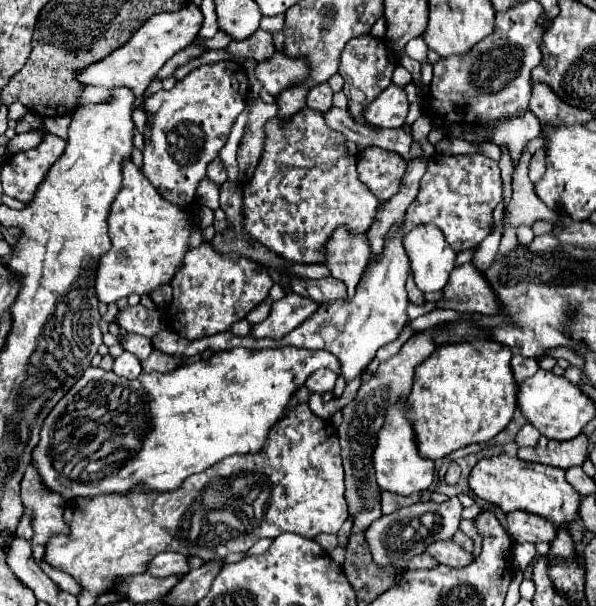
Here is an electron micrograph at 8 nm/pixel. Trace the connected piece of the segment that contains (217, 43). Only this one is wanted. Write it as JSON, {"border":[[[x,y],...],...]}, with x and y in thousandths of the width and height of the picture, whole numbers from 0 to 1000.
{"border":[[[364,51],[364,58],[361,61],[354,61],[354,64],[337,64],[337,61],[331,61],[331,68],[324,71],[324,74],[334,74],[334,78],[341,78],[341,81],[347,81],[347,84],[354,84],[354,81],[381,81],[381,74],[389,68],[388,61],[379,54],[371,54],[371,51]]]}

